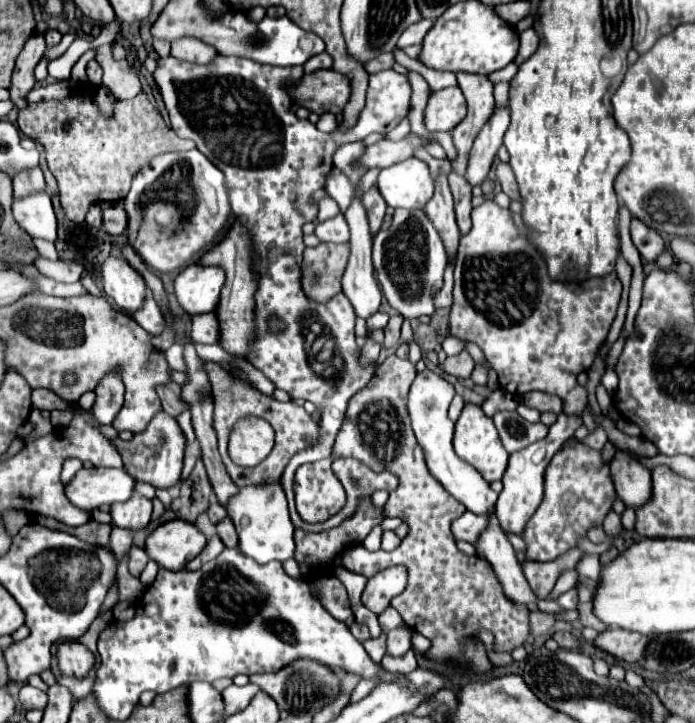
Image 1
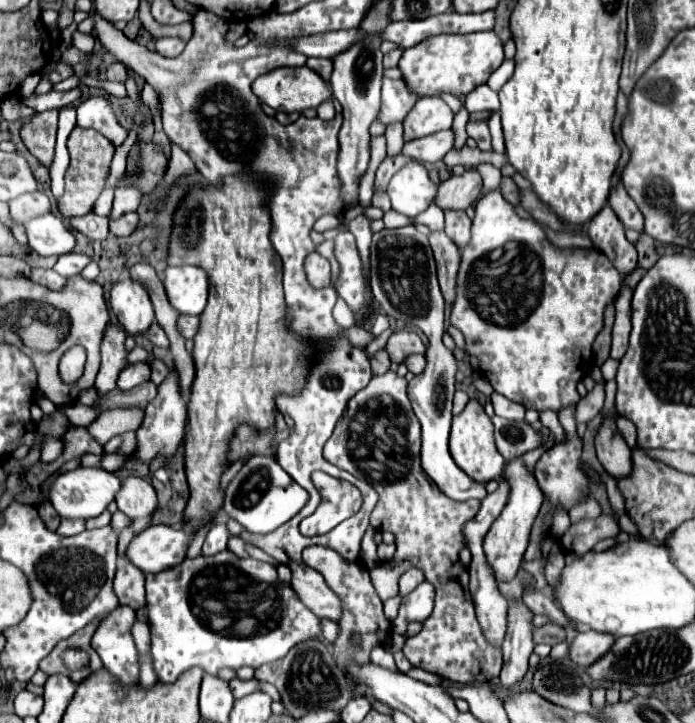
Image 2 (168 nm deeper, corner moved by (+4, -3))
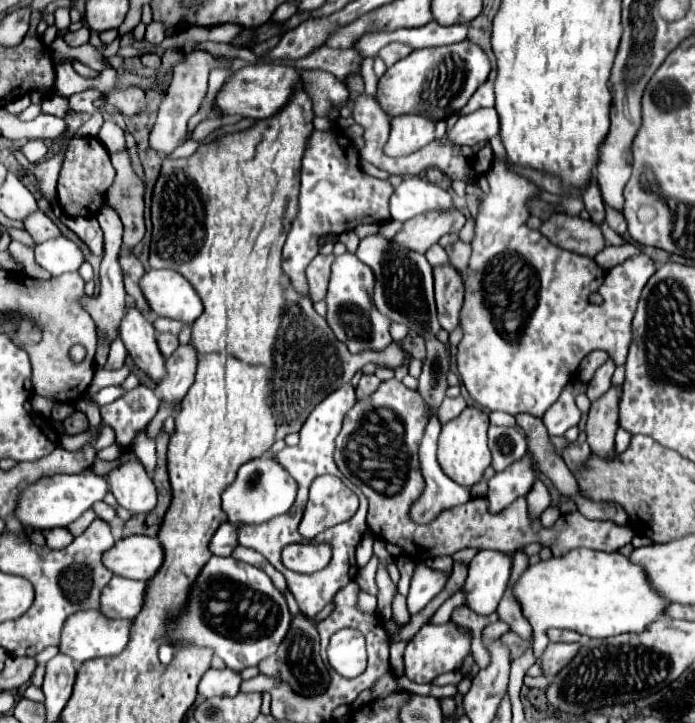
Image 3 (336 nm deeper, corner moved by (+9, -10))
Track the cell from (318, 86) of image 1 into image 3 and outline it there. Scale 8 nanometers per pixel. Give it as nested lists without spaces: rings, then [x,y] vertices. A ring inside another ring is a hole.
[[[254,64],[234,70],[222,88],[216,94],[216,106],[226,116],[242,116],[242,118],[270,118],[276,114],[290,98],[294,86],[298,82],[298,72],[284,64]]]

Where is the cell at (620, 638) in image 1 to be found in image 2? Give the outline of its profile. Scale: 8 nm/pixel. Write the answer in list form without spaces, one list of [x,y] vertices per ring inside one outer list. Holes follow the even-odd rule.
[[[591,629],[579,631],[571,641],[569,659],[579,667],[589,667],[595,661],[599,661],[603,655],[607,655],[613,645],[615,645],[615,637],[609,633],[597,633]]]

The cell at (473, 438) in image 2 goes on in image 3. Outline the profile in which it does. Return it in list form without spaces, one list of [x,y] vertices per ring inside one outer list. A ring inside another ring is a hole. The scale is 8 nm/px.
[[[466,408],[458,418],[446,422],[440,432],[438,440],[438,462],[448,478],[458,482],[460,486],[474,486],[482,480],[484,470],[490,466],[490,450],[486,444],[486,432],[488,432],[488,414],[478,408]]]

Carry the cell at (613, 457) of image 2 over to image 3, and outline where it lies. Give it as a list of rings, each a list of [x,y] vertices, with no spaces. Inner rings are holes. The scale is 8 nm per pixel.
[[[612,386],[596,402],[592,402],[588,412],[588,444],[596,454],[602,454],[604,458],[614,456],[614,434],[618,430],[618,402],[620,386]]]

